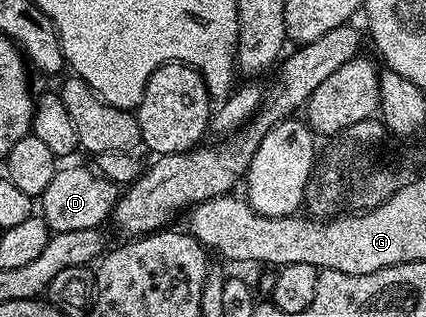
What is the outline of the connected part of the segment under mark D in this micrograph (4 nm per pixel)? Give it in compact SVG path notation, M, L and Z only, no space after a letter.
M73 165L70 169L58 168L55 179L47 183L47 191L43 191L39 198L39 215L47 223L50 234L62 233L63 231L87 231L104 226L104 221L108 222L113 213L113 208L117 206L119 196L118 186L102 177L96 168L84 169L81 165Z

